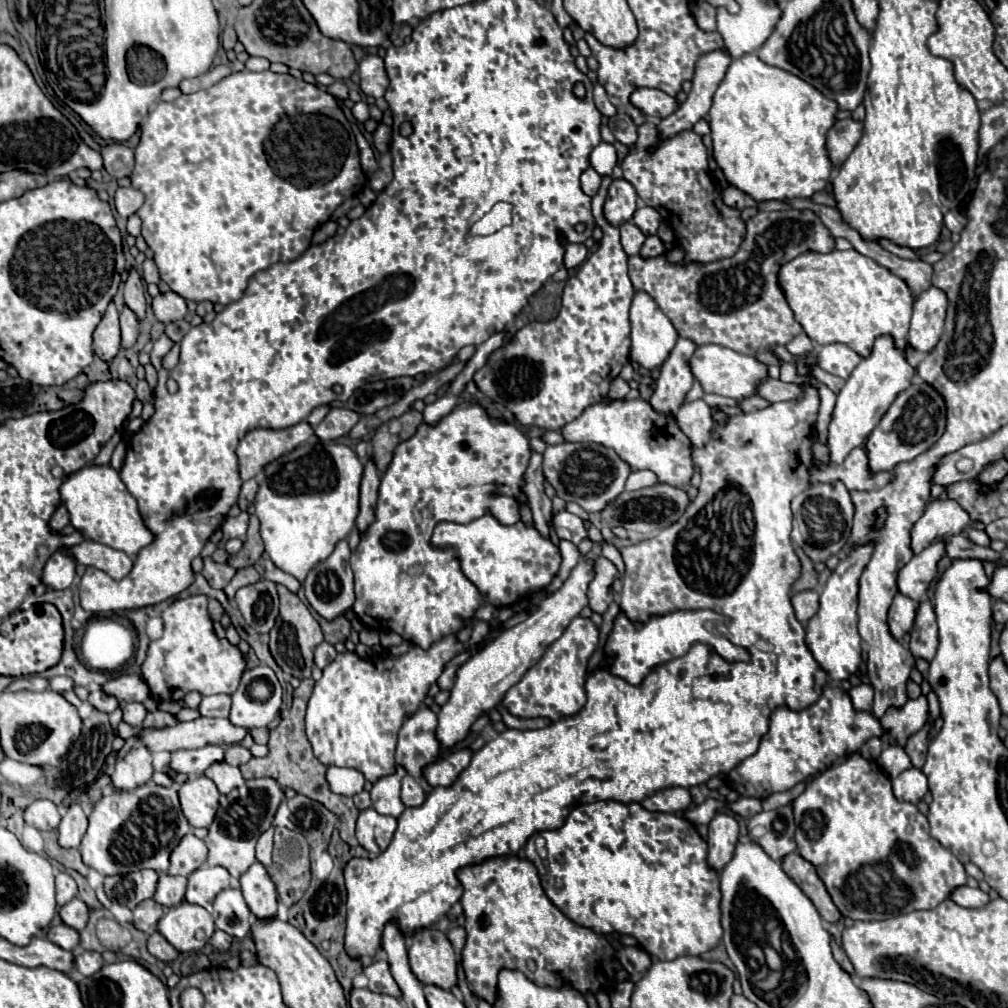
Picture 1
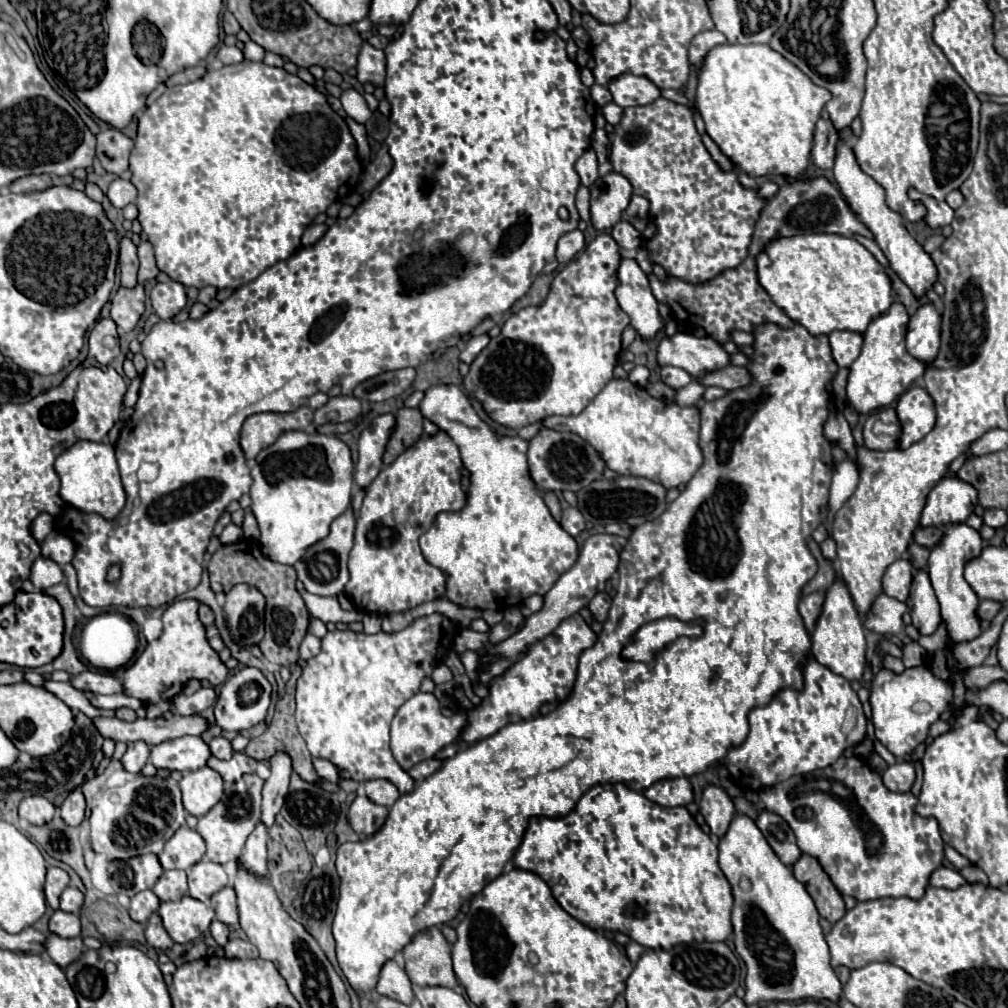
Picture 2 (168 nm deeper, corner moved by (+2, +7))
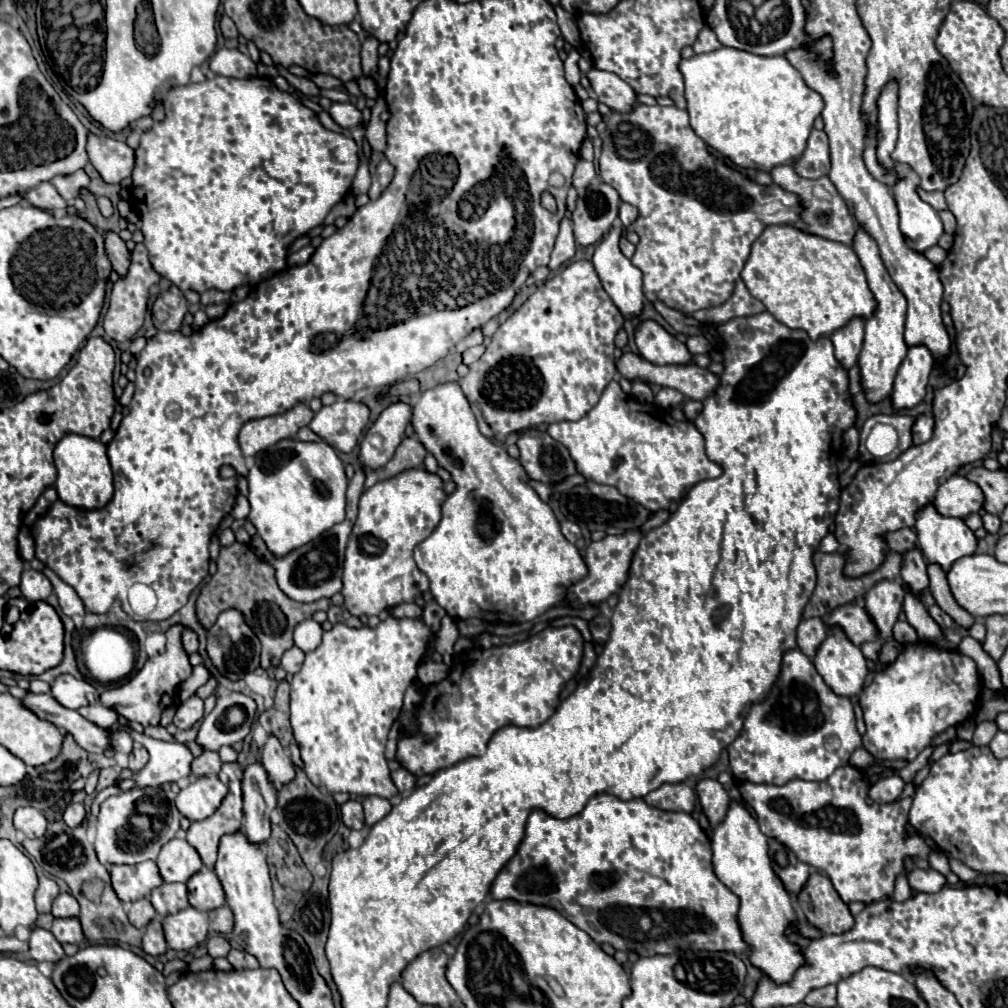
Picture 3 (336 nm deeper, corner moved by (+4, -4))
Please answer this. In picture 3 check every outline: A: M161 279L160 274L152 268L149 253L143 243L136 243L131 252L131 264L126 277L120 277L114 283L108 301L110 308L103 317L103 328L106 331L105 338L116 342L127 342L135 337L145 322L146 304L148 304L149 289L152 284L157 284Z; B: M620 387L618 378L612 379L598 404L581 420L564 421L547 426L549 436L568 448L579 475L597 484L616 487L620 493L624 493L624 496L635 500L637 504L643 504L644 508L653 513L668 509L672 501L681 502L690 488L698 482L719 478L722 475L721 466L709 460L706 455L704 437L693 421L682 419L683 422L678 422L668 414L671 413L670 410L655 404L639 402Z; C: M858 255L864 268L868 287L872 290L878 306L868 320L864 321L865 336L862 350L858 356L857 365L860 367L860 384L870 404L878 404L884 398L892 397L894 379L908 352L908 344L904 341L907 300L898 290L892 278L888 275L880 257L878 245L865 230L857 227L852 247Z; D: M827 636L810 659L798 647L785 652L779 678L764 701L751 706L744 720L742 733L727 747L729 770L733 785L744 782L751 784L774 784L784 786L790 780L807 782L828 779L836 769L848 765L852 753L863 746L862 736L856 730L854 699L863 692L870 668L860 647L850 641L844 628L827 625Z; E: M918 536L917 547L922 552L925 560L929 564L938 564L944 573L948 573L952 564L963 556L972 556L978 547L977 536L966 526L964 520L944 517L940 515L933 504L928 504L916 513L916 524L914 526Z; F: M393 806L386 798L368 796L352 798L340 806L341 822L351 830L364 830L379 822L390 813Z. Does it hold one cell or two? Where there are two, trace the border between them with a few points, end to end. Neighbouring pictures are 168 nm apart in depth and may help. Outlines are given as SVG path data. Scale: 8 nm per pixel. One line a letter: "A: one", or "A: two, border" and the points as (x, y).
A: one
B: one
C: one
D: two, border (811, 658), (817, 673), (823, 681), (835, 693), (845, 695), (853, 700)
E: one
F: two, border (361, 800), (364, 823), (367, 827)

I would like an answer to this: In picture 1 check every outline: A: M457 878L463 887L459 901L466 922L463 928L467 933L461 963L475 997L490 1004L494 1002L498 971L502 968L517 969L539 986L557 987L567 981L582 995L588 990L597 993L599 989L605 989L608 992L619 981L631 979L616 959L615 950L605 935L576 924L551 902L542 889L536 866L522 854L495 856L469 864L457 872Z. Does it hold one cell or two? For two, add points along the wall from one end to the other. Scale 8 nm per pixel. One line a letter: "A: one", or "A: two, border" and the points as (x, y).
A: one

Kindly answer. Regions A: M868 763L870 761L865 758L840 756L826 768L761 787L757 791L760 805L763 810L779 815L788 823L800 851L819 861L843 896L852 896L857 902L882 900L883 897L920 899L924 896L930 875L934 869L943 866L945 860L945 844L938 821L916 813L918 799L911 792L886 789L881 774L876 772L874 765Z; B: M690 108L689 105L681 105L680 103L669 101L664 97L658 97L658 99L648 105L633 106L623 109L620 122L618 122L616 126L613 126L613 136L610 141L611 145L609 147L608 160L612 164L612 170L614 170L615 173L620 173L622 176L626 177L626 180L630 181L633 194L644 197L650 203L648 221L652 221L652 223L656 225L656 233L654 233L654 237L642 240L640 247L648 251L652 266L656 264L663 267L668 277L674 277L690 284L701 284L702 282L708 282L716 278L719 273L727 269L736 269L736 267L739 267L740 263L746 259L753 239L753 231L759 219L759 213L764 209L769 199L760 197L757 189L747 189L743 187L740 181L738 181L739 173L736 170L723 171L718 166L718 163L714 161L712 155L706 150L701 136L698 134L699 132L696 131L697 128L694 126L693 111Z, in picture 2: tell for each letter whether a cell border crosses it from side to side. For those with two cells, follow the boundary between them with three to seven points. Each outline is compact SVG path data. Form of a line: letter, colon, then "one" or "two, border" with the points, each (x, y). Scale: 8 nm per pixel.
A: one
B: one

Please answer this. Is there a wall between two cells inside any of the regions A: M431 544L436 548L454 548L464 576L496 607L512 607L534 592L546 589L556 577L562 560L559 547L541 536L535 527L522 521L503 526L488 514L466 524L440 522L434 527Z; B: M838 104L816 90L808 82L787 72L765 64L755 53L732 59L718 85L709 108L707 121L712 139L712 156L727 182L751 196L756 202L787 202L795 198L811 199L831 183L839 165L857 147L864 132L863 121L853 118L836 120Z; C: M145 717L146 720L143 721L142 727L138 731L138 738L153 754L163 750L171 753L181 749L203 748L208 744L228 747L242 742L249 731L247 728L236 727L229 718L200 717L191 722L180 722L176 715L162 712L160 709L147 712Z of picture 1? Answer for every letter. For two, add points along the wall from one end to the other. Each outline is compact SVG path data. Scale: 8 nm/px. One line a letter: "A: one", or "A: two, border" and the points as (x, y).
A: one
B: two, border (836, 120), (827, 132), (825, 140), (829, 159), (836, 167)
C: two, border (179, 723), (168, 727), (141, 729)

